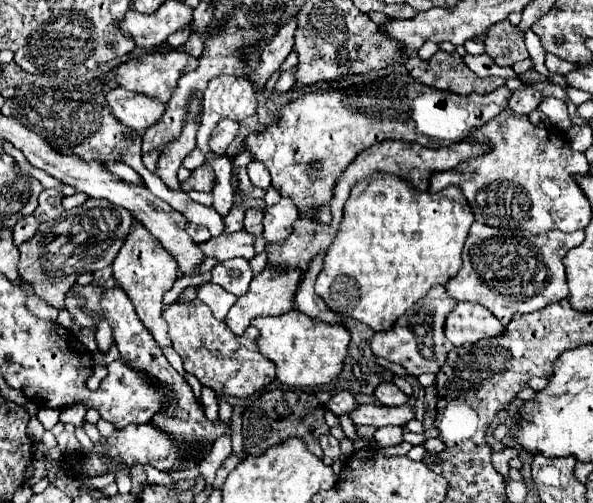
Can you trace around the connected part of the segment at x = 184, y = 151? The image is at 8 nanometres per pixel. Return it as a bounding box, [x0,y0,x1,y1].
[155,92,203,192]

